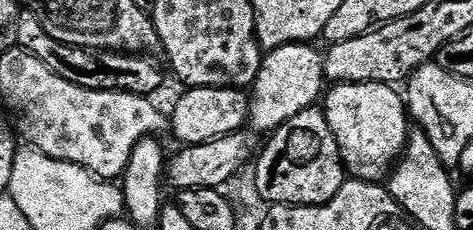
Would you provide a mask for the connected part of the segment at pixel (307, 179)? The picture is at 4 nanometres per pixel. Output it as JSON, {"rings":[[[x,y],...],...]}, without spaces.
{"rings":[[[310,108],[299,112],[299,116],[291,116],[278,130],[272,131],[269,143],[260,151],[256,159],[257,175],[253,182],[257,185],[257,194],[265,204],[275,206],[325,206],[339,192],[339,188],[347,180],[345,165],[341,162],[341,153],[335,144],[335,136],[325,119],[325,111],[321,108]]]}

